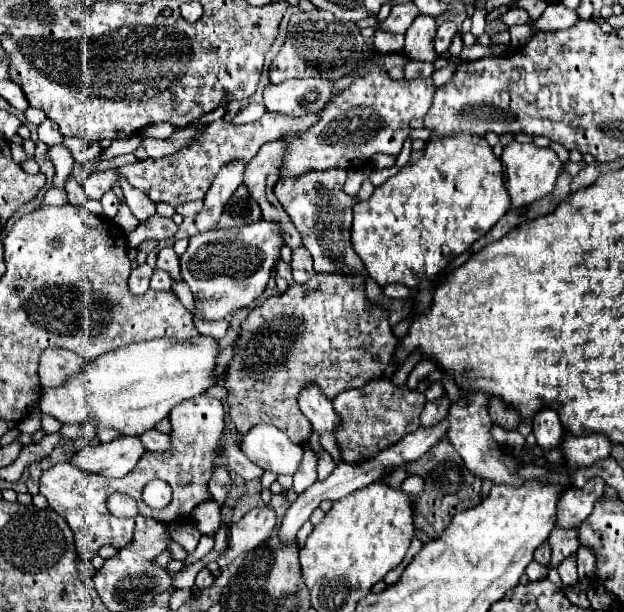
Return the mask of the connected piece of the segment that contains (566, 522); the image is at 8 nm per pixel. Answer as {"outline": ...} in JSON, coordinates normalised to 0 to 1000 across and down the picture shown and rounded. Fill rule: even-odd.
{"outline":[[[947,779],[934,799],[909,796],[893,819],[893,851],[899,864],[928,864],[928,858],[944,845],[950,825],[966,812],[970,786],[963,779]]]}

